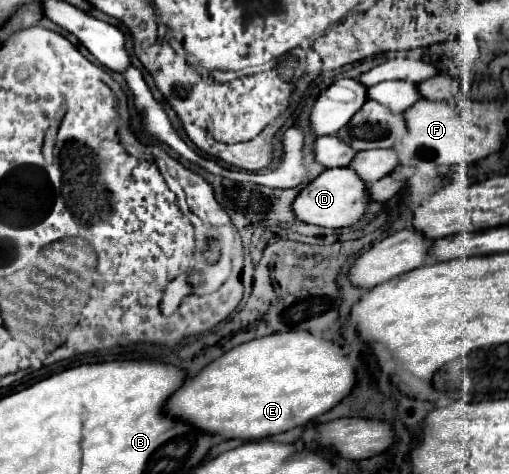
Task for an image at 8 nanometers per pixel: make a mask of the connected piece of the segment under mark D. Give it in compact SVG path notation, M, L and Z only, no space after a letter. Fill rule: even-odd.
M330 168L300 190L292 210L300 222L324 228L344 228L362 218L366 204L366 184L354 176L350 168Z

